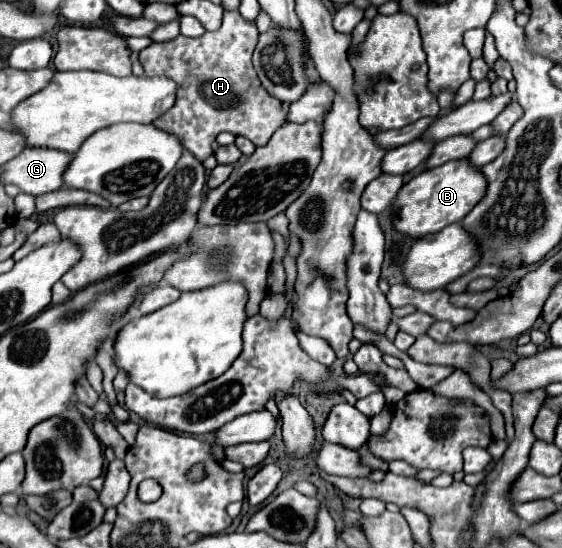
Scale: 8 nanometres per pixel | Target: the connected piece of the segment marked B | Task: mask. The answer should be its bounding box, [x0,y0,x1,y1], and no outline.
[394,158,486,238]

